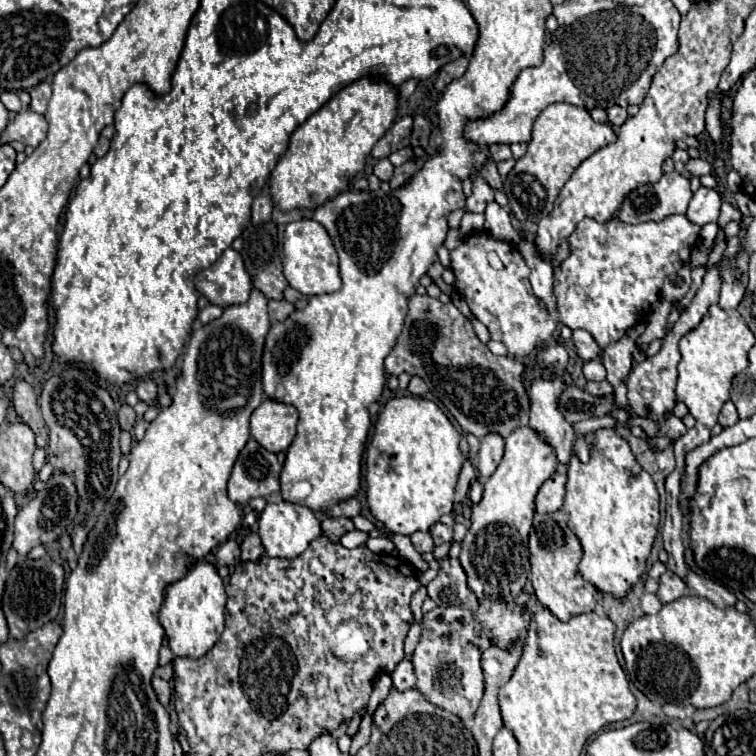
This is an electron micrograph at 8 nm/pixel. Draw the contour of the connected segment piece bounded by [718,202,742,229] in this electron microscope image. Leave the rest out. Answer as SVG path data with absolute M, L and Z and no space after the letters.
M722 202L718 223L723 229L730 221L739 220L741 217L739 209L734 208L728 202Z

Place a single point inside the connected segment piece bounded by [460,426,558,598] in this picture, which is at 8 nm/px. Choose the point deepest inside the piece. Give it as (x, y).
(494, 555)

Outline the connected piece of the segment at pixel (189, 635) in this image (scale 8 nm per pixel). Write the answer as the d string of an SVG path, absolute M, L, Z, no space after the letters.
M196 562L182 580L168 586L158 620L166 632L168 648L176 658L202 658L212 650L224 630L224 604L224 582L208 562Z

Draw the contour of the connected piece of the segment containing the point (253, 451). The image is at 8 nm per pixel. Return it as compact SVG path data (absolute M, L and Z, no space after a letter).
M248 440L242 448L232 476L230 476L230 500L238 506L248 506L252 498L268 498L280 490L280 462L276 454L262 448L256 440Z

